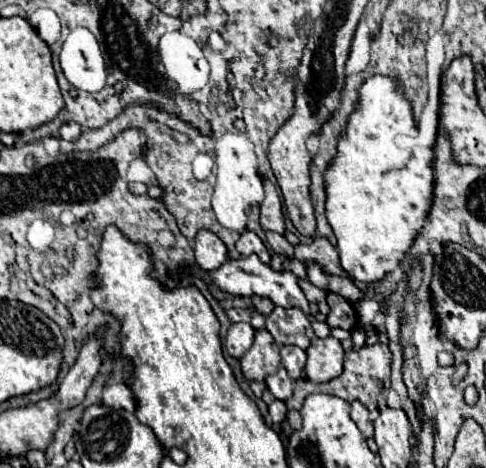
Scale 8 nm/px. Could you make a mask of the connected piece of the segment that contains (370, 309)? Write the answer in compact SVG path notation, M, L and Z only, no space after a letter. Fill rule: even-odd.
M364 298L355 306L358 312L359 322L361 324L372 324L376 326L376 329L380 332L381 342L388 344L388 335L385 328L385 318L380 311L380 304L371 298Z

